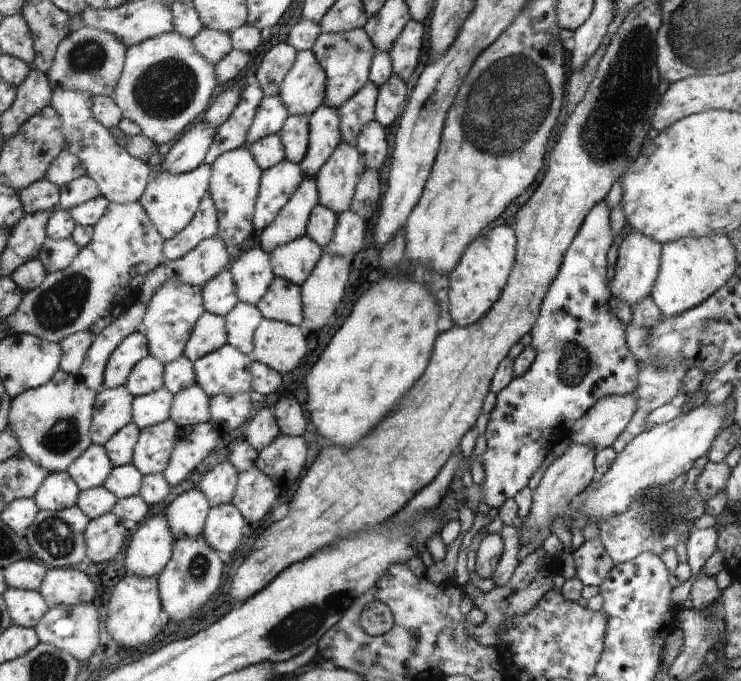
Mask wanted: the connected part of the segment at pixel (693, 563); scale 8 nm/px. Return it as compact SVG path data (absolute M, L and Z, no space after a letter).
M714 527L707 529L696 529L691 532L687 538L686 552L687 557L685 562L690 565L691 576L696 577L701 572L702 566L714 552L717 550L717 538Z

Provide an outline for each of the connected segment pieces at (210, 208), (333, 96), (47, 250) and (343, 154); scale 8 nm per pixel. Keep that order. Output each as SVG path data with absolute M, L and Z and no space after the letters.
M207 192L199 202L192 220L163 245L163 262L182 258L204 239L215 237L219 232L217 210L212 197Z
M363 28L348 33L320 33L311 50L326 71L326 101L333 109L340 109L360 89L370 82L371 65L374 63L376 48L370 35Z
M49 236L39 258L47 266L49 274L52 274L68 268L81 250L74 239L55 239Z
M341 140L315 178L319 191L318 204L335 211L337 215L350 211L356 189L358 189L359 181L365 170L366 163L363 161L359 150Z

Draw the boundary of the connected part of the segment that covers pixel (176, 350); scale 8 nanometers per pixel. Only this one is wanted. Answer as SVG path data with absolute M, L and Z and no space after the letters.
M168 281L153 296L145 316L143 331L146 332L151 343L151 354L159 358L165 366L182 357L190 333L204 311L201 287Z

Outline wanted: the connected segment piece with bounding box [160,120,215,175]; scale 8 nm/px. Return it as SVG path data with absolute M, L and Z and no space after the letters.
M202 120L179 141L165 148L160 170L173 175L190 172L205 161L215 131Z

